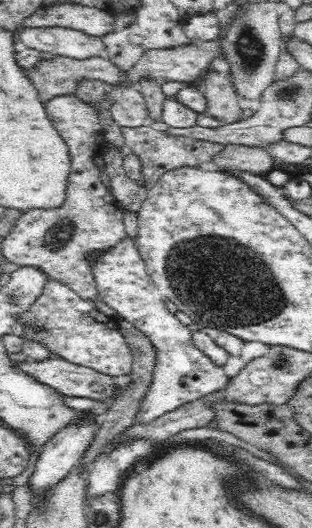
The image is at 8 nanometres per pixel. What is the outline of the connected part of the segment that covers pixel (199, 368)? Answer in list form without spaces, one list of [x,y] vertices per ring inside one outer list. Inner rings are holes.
[[[123,238],[118,245],[101,254],[99,261],[95,261],[93,270],[100,299],[111,307],[113,312],[142,331],[156,349],[151,369],[153,379],[148,394],[140,403],[135,423],[151,423],[180,405],[219,391],[227,385],[229,378],[223,368],[215,365],[200,351],[193,343],[192,331],[167,308],[163,295],[148,276],[135,238]]]

